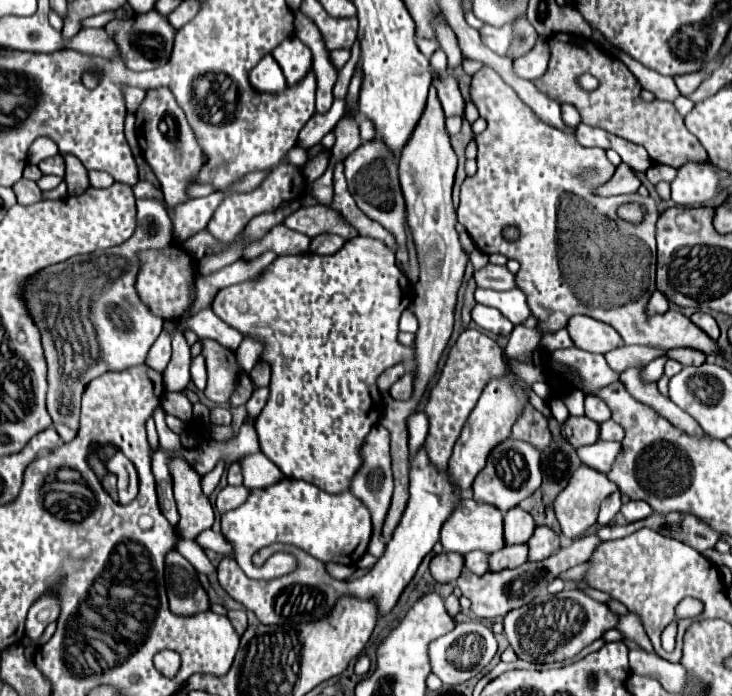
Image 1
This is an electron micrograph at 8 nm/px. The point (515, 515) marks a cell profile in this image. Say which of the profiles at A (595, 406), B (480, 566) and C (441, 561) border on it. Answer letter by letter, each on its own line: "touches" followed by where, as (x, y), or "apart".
A: apart
B: apart
C: apart

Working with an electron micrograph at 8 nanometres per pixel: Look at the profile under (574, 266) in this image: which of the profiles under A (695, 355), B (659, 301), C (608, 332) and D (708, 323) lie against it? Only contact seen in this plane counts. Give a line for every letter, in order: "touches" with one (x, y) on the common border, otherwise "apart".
A: touches (691, 347)
B: touches (649, 302)
C: touches (599, 321)
D: touches (701, 329)

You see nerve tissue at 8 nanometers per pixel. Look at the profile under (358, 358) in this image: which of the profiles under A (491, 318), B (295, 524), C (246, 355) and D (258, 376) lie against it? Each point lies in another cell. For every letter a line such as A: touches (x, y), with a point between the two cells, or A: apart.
A: apart
B: touches (317, 486)
C: touches (261, 341)
D: touches (270, 370)

